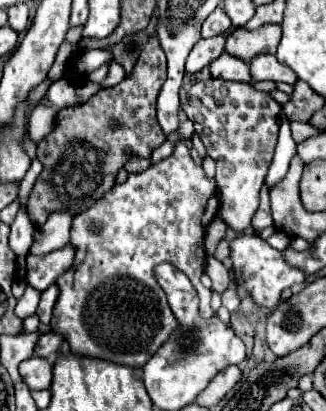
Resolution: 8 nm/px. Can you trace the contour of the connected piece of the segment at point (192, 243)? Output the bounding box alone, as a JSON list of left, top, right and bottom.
[51,142,219,368]

